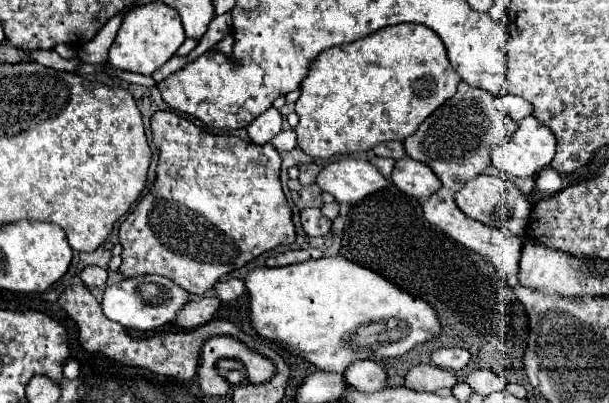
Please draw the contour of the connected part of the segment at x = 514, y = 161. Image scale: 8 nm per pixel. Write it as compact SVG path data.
M527 116L519 122L519 128L509 144L493 150L493 164L517 178L535 178L543 168L547 168L555 156L557 138L541 124L535 116Z

